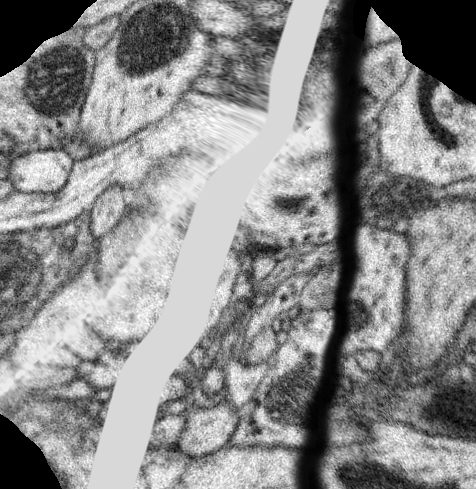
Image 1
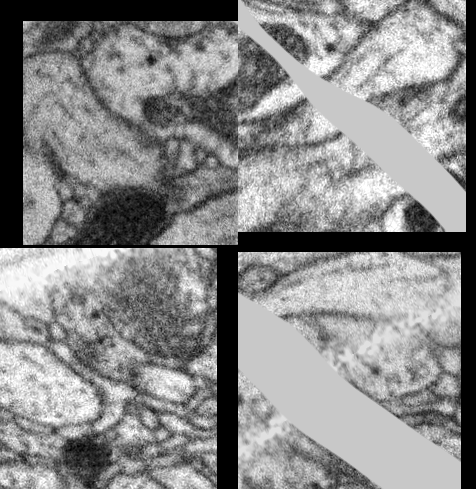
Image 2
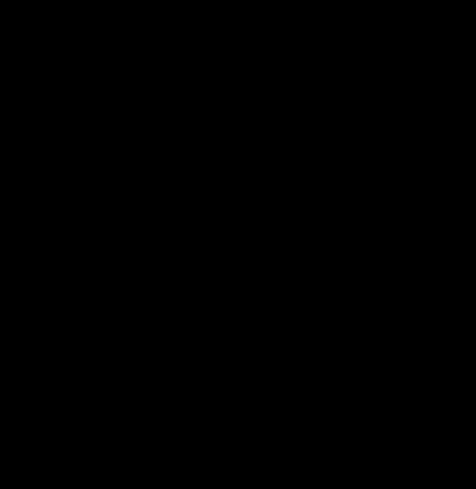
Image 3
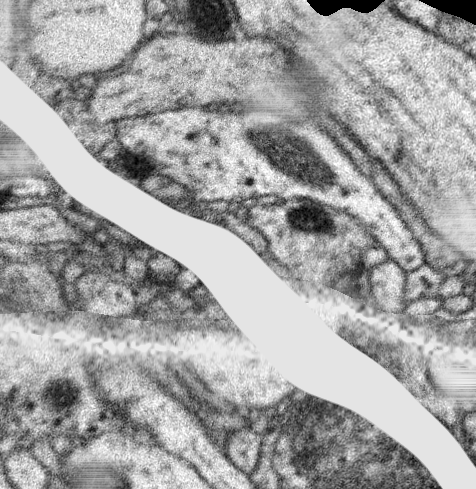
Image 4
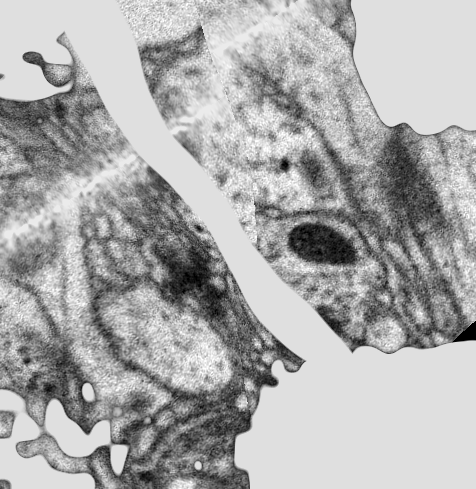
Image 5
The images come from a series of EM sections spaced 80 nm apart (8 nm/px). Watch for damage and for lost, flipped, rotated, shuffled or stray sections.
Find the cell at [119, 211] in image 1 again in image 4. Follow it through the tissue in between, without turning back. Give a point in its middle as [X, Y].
[243, 449]

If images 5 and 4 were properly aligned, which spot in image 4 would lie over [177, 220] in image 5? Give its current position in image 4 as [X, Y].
[173, 195]

